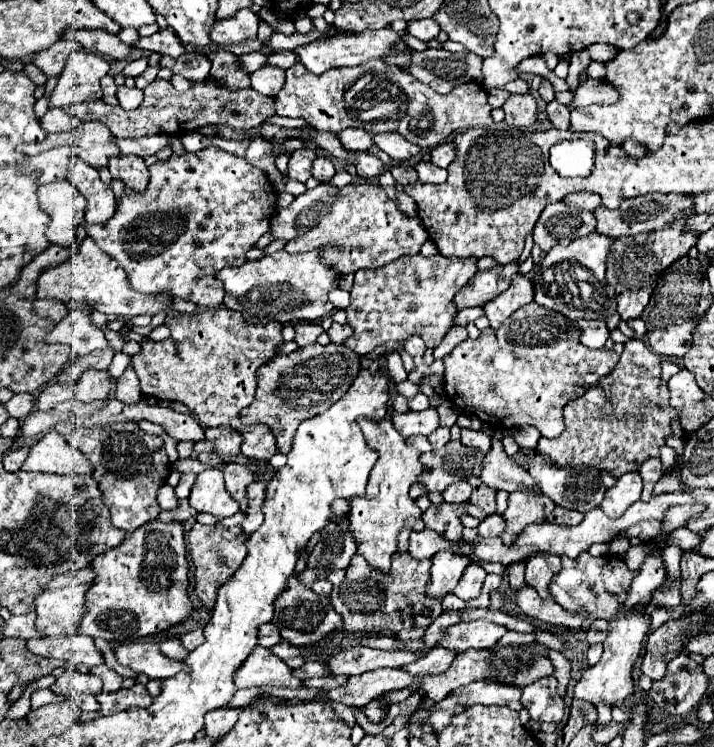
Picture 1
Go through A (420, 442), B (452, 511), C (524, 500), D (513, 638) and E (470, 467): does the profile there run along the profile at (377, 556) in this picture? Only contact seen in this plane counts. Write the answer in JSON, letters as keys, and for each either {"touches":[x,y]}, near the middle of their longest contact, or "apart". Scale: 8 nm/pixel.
{"A":{"touches":[412,447]},"B":{"touches":[422,520]},"C":"apart","D":"apart","E":{"touches":[421,468]}}

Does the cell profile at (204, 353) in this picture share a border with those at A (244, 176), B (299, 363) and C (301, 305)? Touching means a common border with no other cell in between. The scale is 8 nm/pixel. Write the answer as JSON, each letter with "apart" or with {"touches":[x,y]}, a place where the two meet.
{"A":{"touches":[210,307]},"B":{"touches":[253,400]},"C":{"touches":[248,321]}}

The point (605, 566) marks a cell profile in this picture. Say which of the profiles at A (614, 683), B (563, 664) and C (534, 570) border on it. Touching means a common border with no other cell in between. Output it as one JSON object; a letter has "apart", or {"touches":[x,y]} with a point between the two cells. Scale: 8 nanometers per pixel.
{"A":{"touches":[616,616]},"B":"apart","C":{"touches":[554,575]}}

